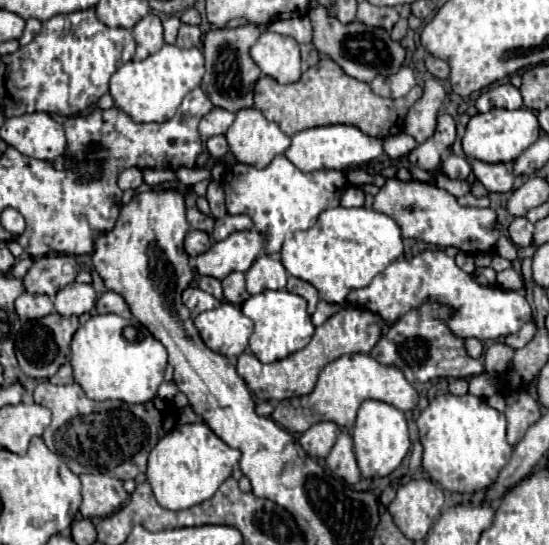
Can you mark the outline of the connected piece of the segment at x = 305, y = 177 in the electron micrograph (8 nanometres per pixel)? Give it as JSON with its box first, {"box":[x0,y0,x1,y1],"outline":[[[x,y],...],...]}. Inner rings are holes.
{"box":[222,156,348,252],"outline":[[[276,156],[262,170],[248,164],[236,164],[230,168],[222,184],[228,214],[250,216],[254,228],[268,236],[268,248],[266,248],[268,252],[278,252],[284,238],[314,226],[318,214],[328,210],[330,204],[332,208],[336,208],[340,204],[340,196],[346,186],[348,182],[342,172],[332,170],[302,172],[286,156]]]}

